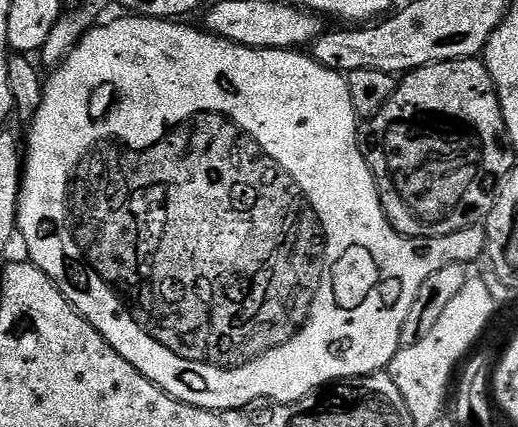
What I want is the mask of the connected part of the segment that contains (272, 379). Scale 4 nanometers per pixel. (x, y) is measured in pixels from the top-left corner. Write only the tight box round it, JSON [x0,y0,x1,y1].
[16,16,486,411]

